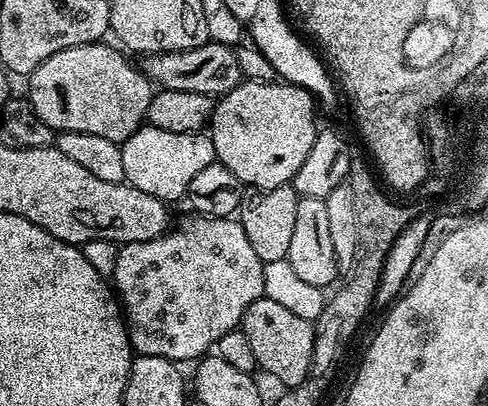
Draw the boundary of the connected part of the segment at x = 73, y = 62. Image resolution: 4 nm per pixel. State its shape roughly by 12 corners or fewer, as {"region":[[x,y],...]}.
{"region":[[119,47],[62,50],[27,77],[53,133],[121,145],[152,81]]}

